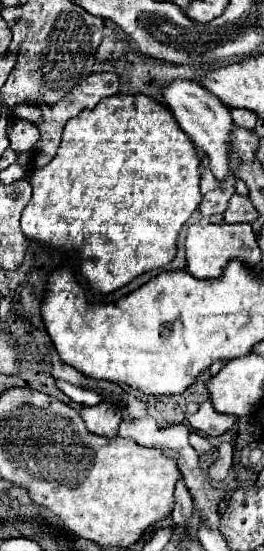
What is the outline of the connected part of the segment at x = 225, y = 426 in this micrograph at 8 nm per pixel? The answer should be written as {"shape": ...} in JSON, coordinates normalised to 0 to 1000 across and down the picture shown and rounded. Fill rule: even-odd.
{"shape":[[[784,726],[754,737],[754,748],[731,755],[708,755],[708,762],[739,780],[777,784],[784,791],[845,791],[883,777],[883,770],[898,766],[898,755],[822,748],[807,733]]]}

